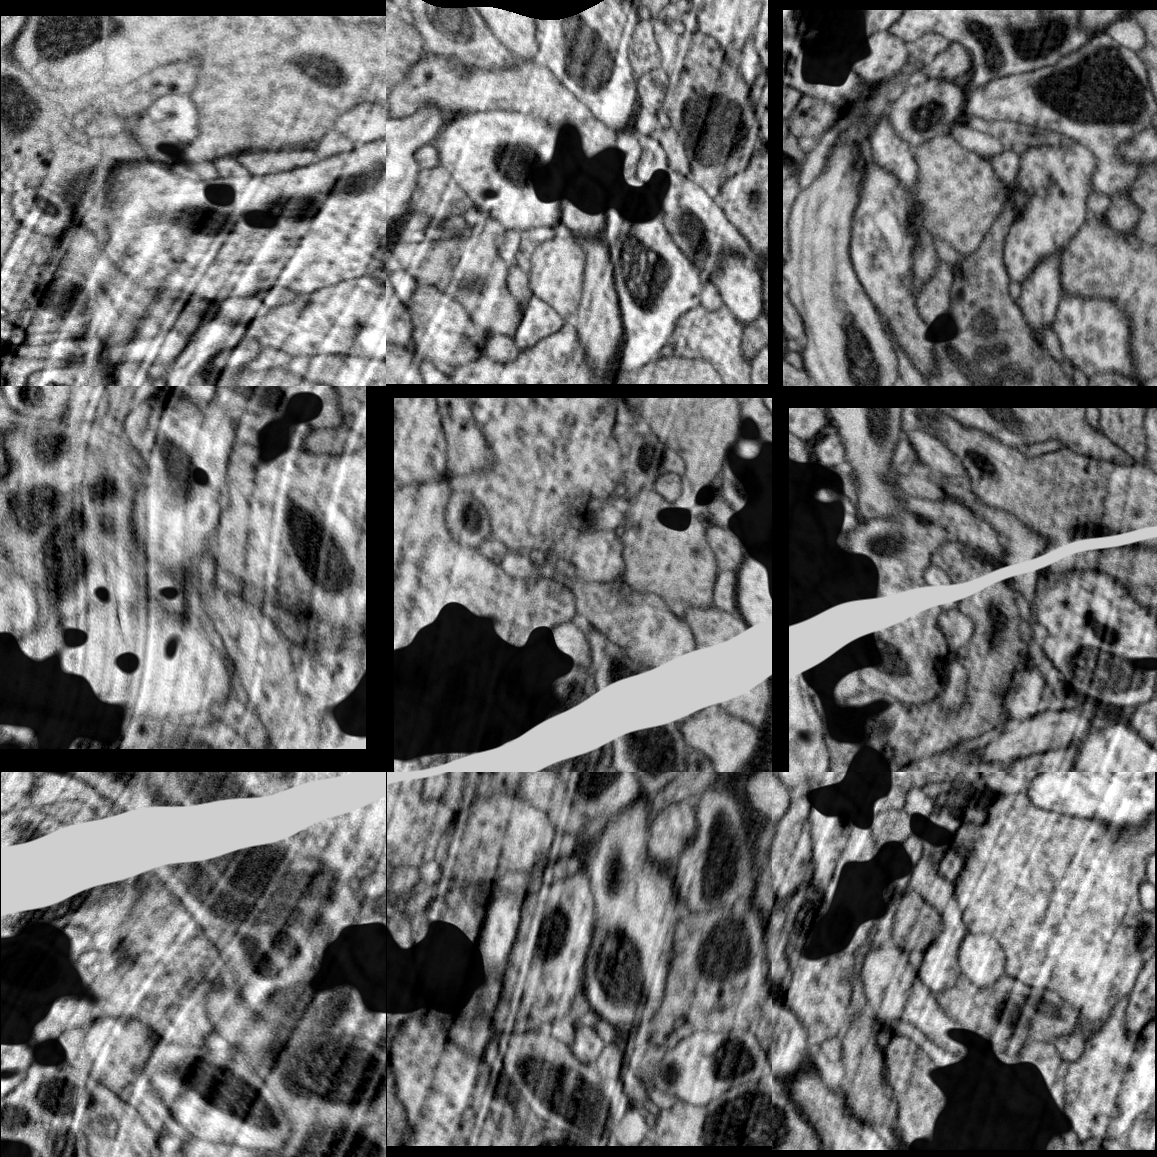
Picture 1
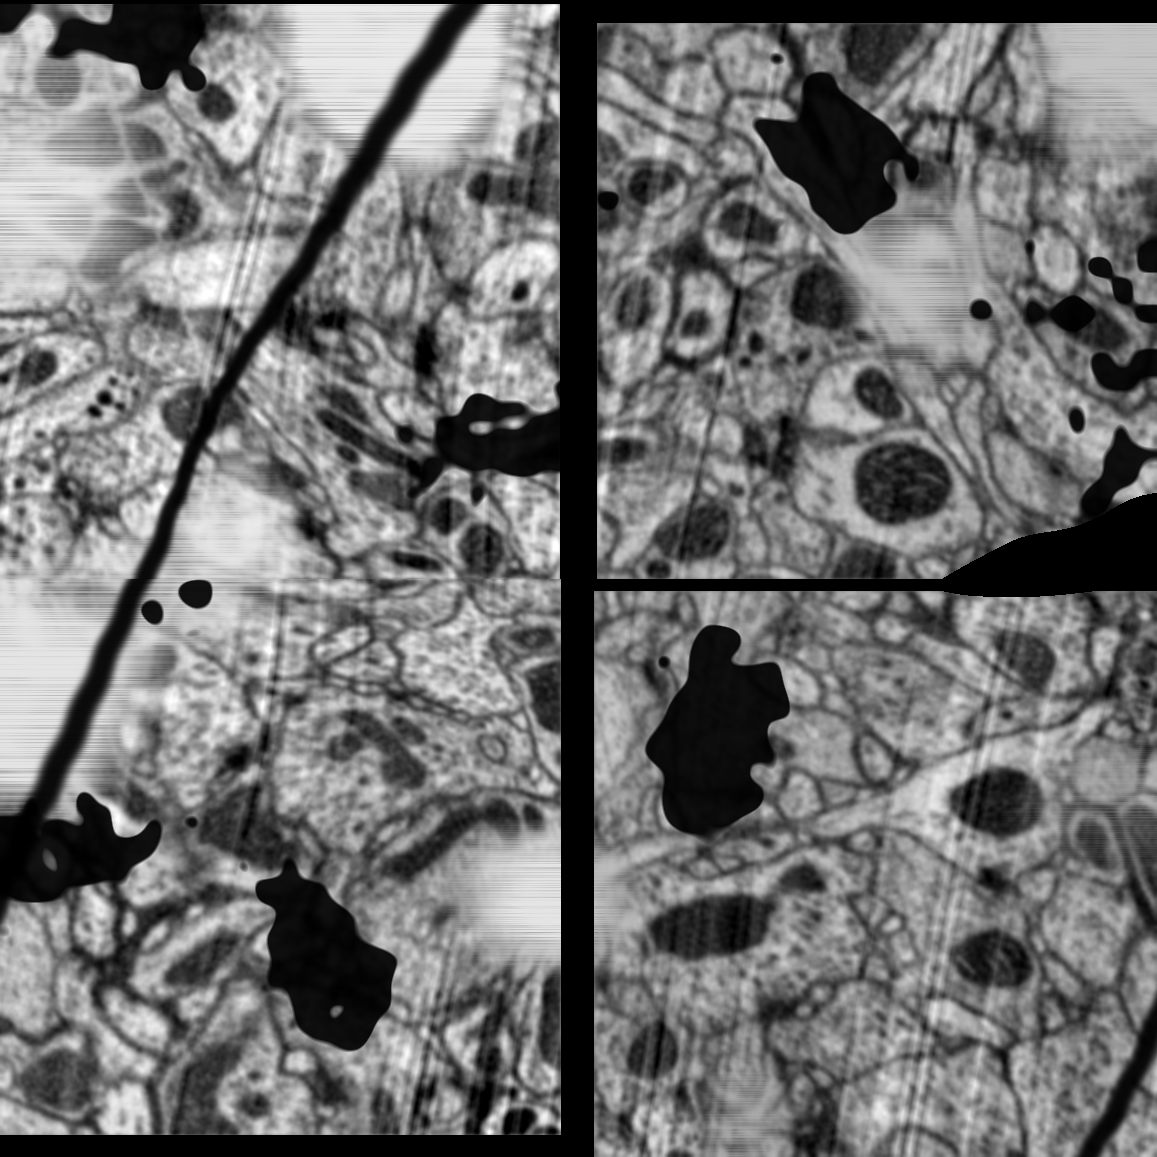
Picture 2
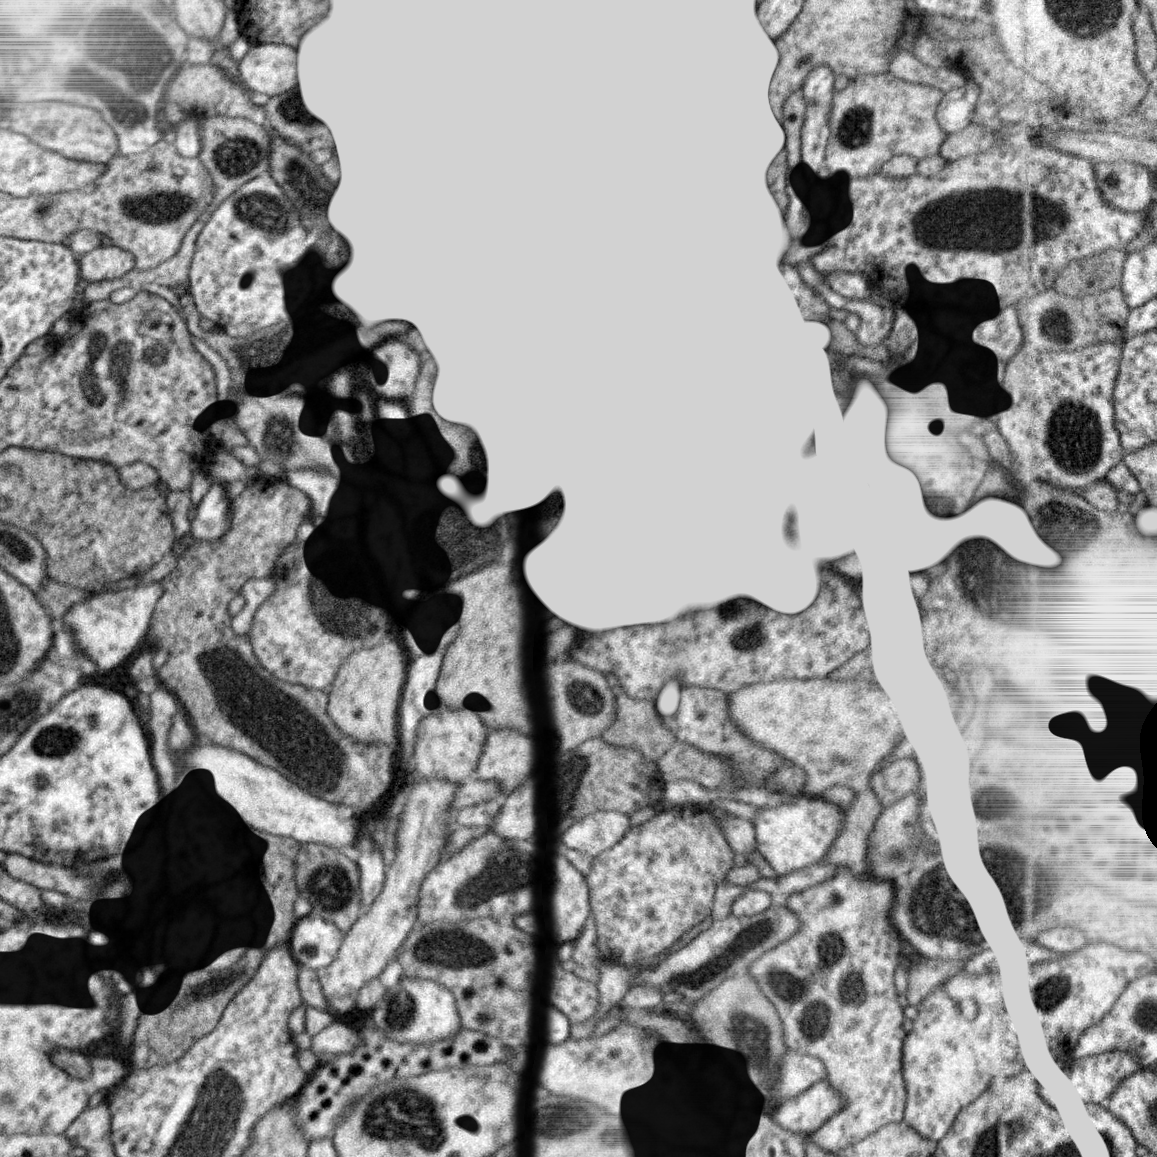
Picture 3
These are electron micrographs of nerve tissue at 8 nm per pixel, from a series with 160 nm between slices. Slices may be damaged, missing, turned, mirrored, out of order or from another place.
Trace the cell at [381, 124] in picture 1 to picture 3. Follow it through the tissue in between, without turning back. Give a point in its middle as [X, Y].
[816, 88]

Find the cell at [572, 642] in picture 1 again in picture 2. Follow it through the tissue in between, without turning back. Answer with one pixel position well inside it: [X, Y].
[640, 141]

